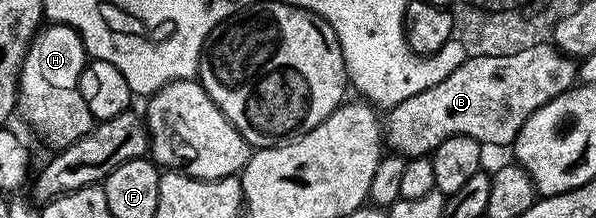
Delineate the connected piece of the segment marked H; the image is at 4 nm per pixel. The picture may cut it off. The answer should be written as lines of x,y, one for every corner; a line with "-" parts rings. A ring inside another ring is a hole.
51,23
48,28
48,31
36,31
27,47
23,67
19,70
17,111
51,149
58,149
89,134
97,121
89,113
89,105
85,105
85,97
81,97
78,88
79,74
89,61
81,37
64,23

